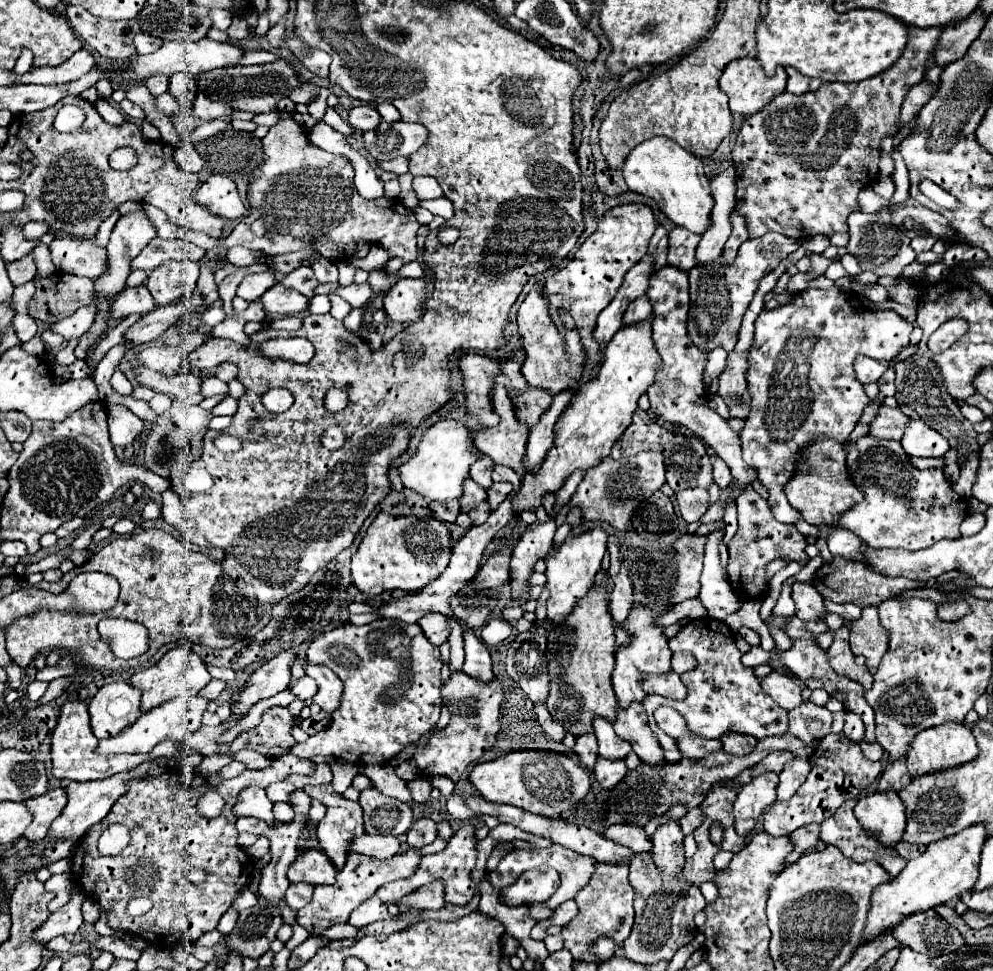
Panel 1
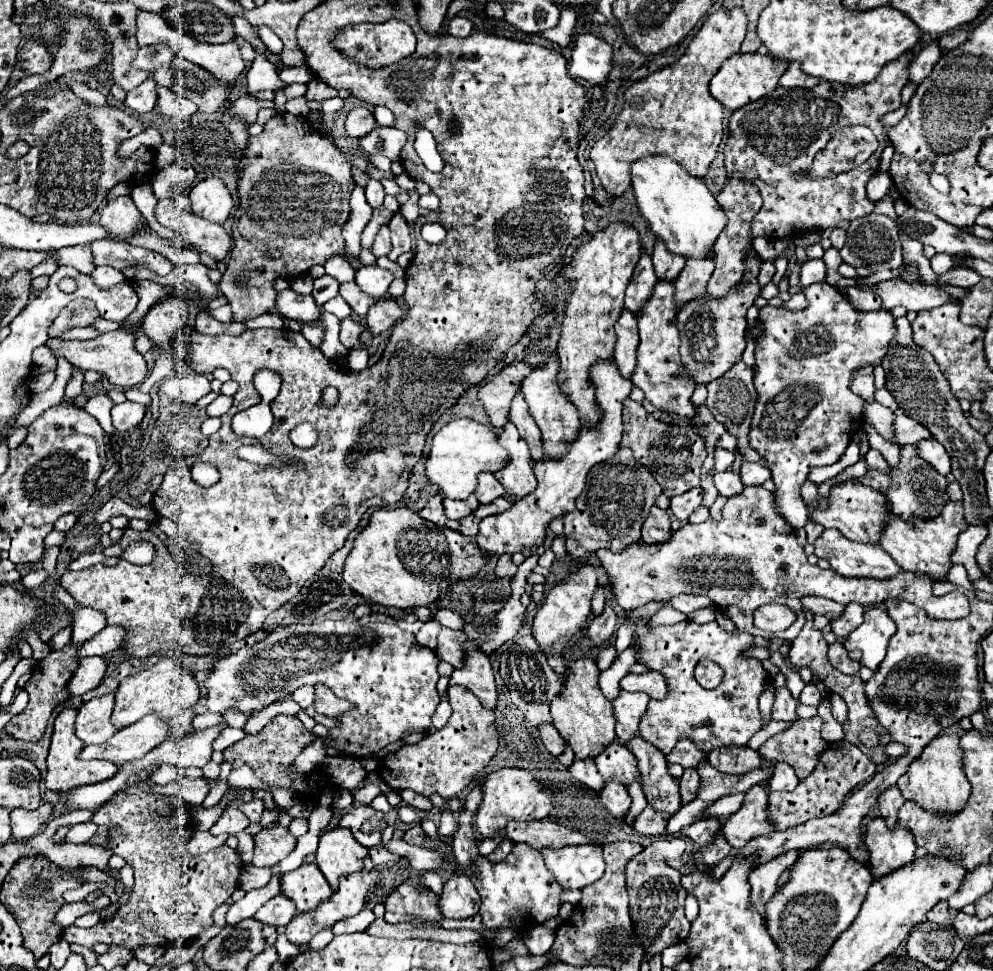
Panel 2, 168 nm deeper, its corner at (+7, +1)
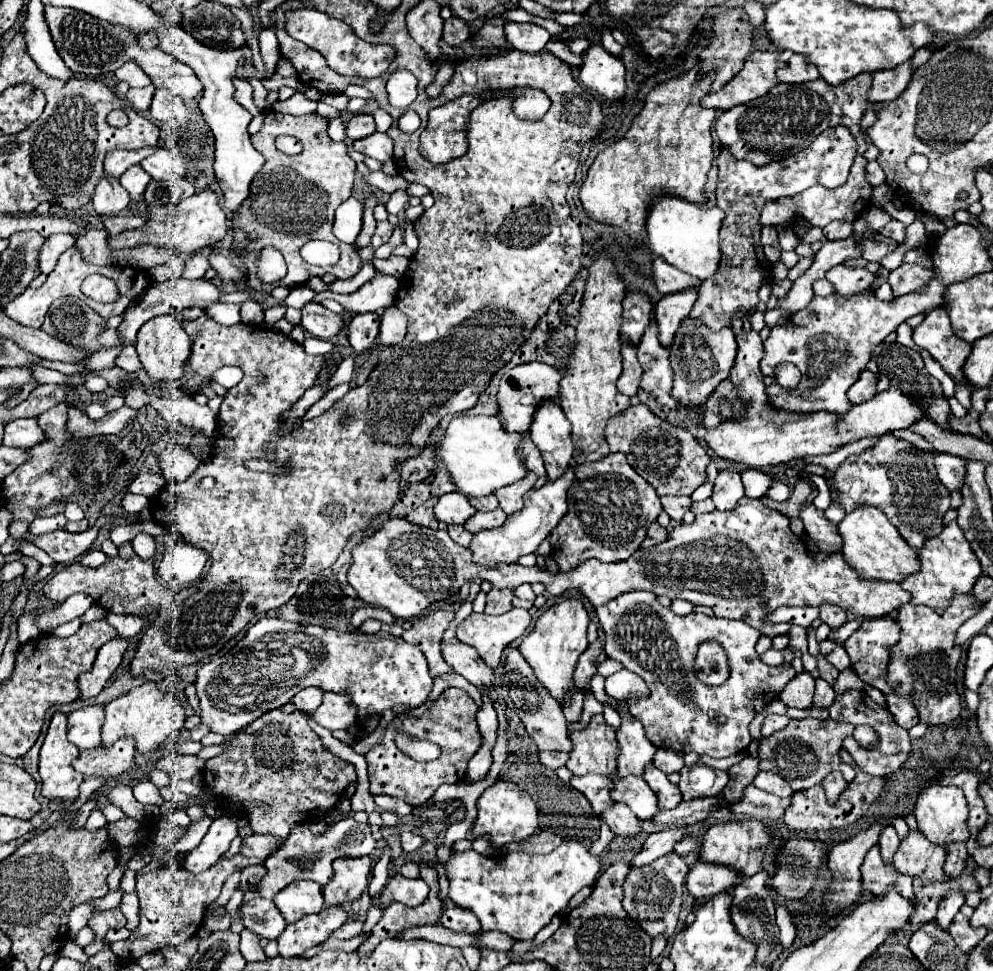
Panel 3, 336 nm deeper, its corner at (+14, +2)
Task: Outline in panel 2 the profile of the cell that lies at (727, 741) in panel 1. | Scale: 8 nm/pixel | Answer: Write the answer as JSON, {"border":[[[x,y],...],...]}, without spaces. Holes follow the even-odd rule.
{"border":[[[728,746],[728,748],[712,750],[708,754],[708,762],[720,772],[736,774],[736,772],[748,772],[752,768],[758,768],[760,754],[750,746]]]}

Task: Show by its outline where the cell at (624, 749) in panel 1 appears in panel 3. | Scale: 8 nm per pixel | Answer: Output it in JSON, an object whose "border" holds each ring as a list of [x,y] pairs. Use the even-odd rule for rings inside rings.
{"border":[[[611,777],[611,779],[615,783],[613,801],[625,803],[643,821],[651,821],[659,813],[657,795],[647,787],[643,777],[641,779],[637,779],[637,777],[629,777],[629,779]]]}

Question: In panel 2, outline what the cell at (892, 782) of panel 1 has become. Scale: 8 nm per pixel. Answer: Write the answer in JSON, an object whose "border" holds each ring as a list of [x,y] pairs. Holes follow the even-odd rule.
{"border":[[[894,784],[892,788],[886,788],[880,796],[878,796],[878,806],[880,806],[880,814],[884,816],[884,820],[888,820],[888,826],[896,824],[898,820],[898,810],[904,804],[904,796],[900,792],[900,788]]]}

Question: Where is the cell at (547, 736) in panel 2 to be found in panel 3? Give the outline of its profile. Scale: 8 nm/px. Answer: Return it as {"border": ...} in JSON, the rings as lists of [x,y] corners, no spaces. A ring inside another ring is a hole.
{"border":[[[539,753],[539,761],[541,761],[541,765],[543,767],[547,767],[547,769],[559,769],[559,767],[563,767],[565,763],[567,763],[567,759],[569,759],[569,753],[557,753],[557,755],[549,755],[549,753]]]}

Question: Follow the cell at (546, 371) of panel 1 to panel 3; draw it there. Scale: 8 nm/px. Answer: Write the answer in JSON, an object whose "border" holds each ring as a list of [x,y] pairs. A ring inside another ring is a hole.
{"border":[[[545,401],[535,413],[529,429],[531,441],[545,459],[549,481],[559,479],[573,459],[571,427],[557,401]]]}

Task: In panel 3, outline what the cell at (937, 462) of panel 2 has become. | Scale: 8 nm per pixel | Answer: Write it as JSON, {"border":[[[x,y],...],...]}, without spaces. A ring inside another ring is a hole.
{"border":[[[935,453],[935,465],[937,465],[939,481],[949,489],[949,493],[961,491],[967,475],[965,461],[947,453]]]}

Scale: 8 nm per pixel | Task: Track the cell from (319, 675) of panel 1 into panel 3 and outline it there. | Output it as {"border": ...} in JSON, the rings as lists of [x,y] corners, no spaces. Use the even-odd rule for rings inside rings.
{"border":[[[325,693],[323,705],[313,713],[313,719],[335,731],[335,729],[347,729],[349,725],[357,723],[357,707],[353,705],[349,695],[339,693]]]}

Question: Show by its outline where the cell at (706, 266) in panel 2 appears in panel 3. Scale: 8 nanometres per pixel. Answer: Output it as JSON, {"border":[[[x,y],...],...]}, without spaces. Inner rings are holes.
{"border":[[[681,291],[679,295],[667,295],[657,303],[655,319],[659,325],[659,339],[663,347],[671,347],[677,327],[685,317],[689,317],[695,299],[697,291]]]}

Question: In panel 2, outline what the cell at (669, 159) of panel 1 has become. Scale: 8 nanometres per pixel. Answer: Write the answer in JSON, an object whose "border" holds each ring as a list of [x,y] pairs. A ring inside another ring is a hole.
{"border":[[[644,156],[630,164],[630,180],[638,210],[670,252],[686,258],[714,254],[712,246],[726,224],[726,216],[700,178],[688,176],[686,168],[670,156]]]}

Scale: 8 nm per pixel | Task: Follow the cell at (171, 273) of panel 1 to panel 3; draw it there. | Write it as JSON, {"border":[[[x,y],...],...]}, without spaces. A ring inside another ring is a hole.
{"border":[[[159,315],[157,319],[151,319],[141,327],[137,333],[135,349],[139,355],[139,361],[143,363],[143,369],[153,381],[179,381],[185,375],[185,361],[191,355],[191,337],[185,333],[183,323],[179,315]]]}

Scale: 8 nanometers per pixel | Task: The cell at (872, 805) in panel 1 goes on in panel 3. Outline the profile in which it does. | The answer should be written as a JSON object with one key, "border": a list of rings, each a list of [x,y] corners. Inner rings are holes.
{"border":[[[873,847],[865,855],[865,861],[861,865],[861,875],[863,875],[863,889],[873,897],[885,897],[889,887],[895,887],[895,891],[903,899],[909,899],[909,901],[915,899],[911,879],[897,873],[893,865],[885,865],[877,847]]]}

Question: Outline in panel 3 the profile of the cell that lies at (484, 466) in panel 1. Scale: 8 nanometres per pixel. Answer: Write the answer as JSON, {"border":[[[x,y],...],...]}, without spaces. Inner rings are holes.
{"border":[[[487,495],[487,497],[469,497],[469,503],[477,509],[477,511],[493,511],[499,507],[499,501],[495,495]]]}

